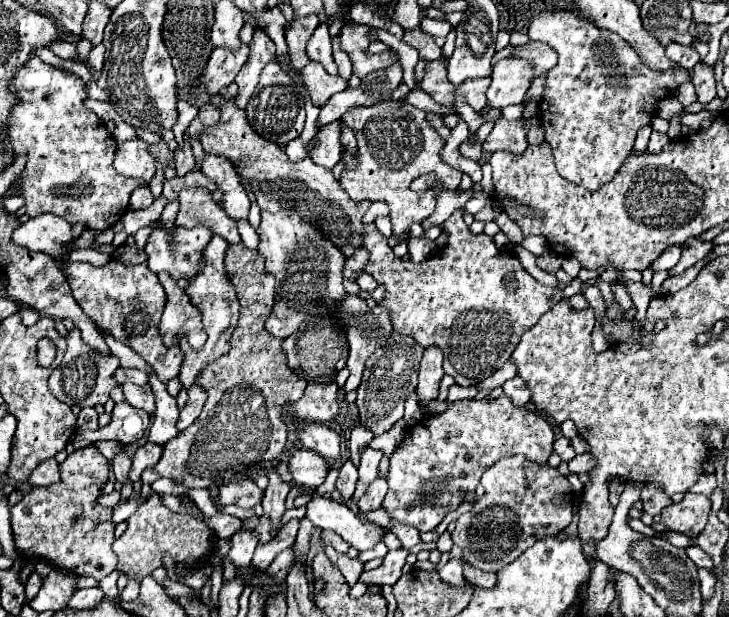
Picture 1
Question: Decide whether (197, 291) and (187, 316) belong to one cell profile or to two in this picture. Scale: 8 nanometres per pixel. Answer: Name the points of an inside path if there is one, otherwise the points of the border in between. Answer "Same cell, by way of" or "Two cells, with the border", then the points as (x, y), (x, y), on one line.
Two cells, with the border (207, 336), (207, 333), (205, 332), (202, 323), (202, 314), (194, 304), (191, 304), (190, 298), (187, 296), (187, 294), (185, 294), (184, 289)

